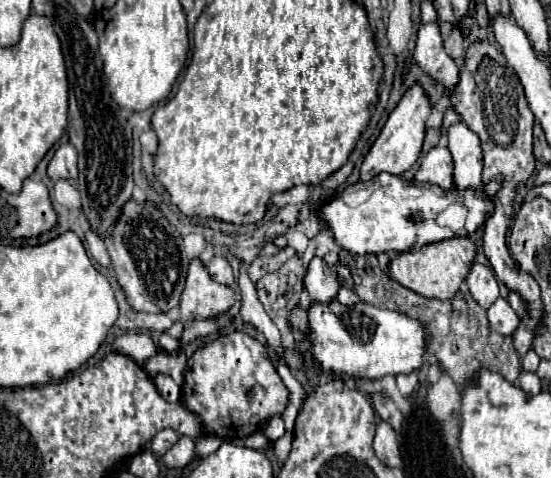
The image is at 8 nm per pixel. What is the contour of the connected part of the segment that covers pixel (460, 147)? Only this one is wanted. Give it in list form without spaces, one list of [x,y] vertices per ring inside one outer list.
[[[453,124],[447,130],[449,152],[453,156],[455,188],[479,188],[483,172],[483,148],[479,136],[465,124]]]

